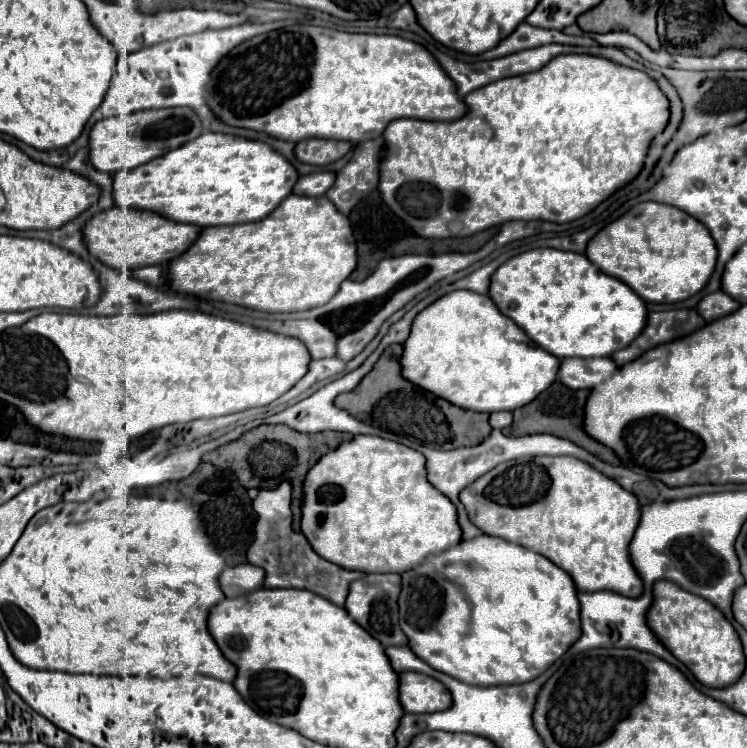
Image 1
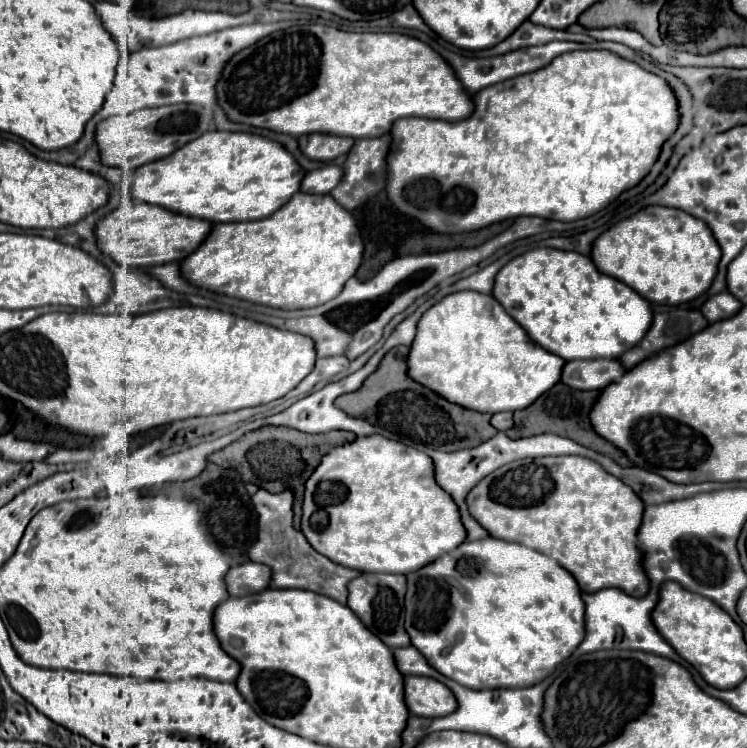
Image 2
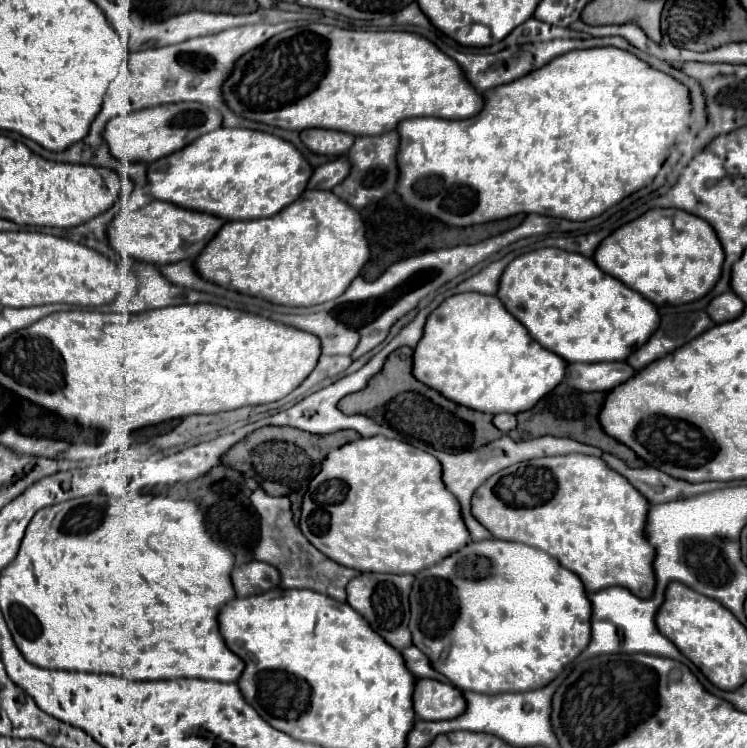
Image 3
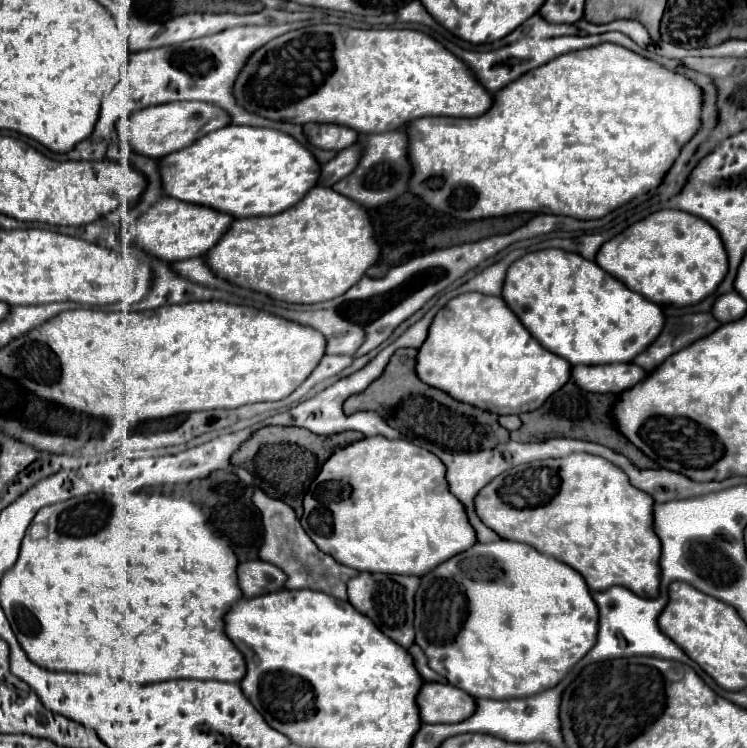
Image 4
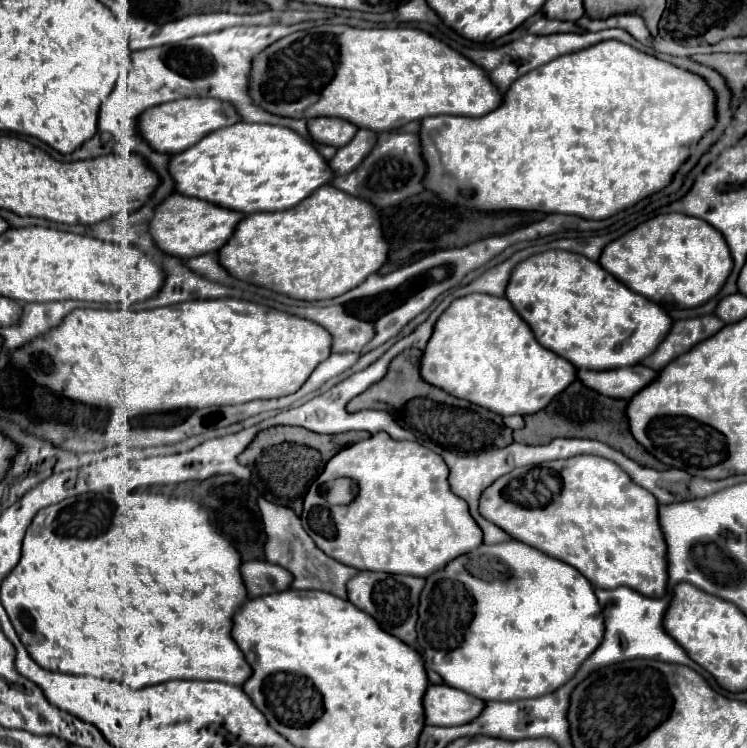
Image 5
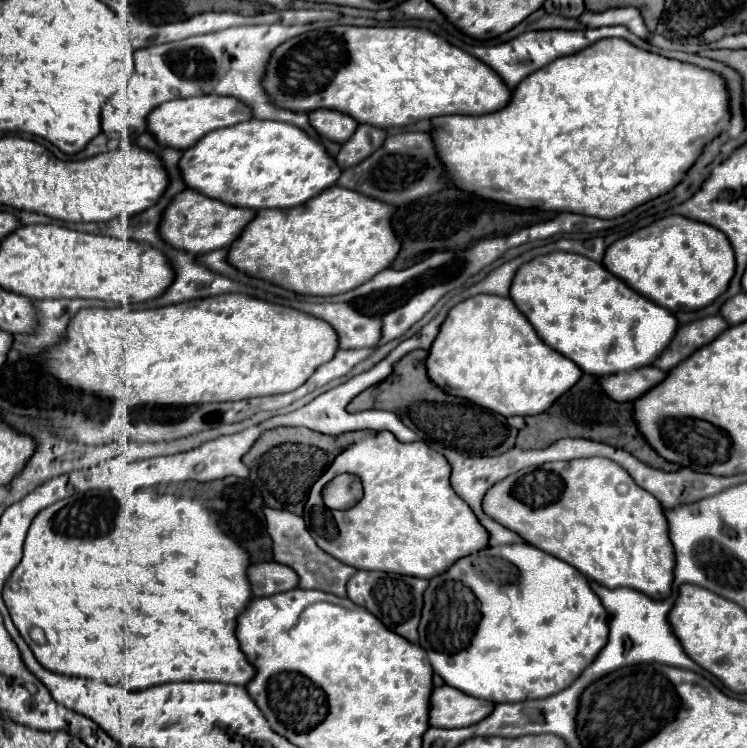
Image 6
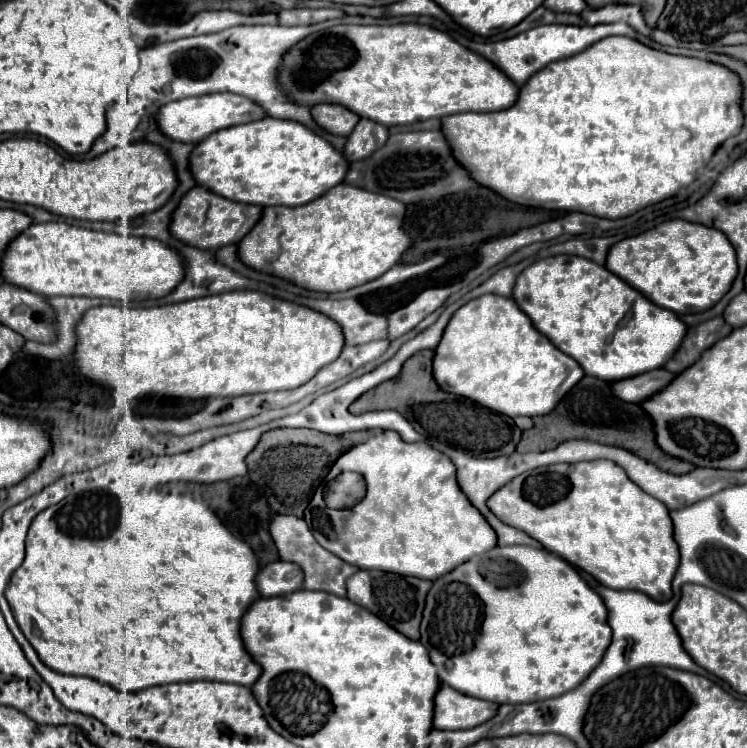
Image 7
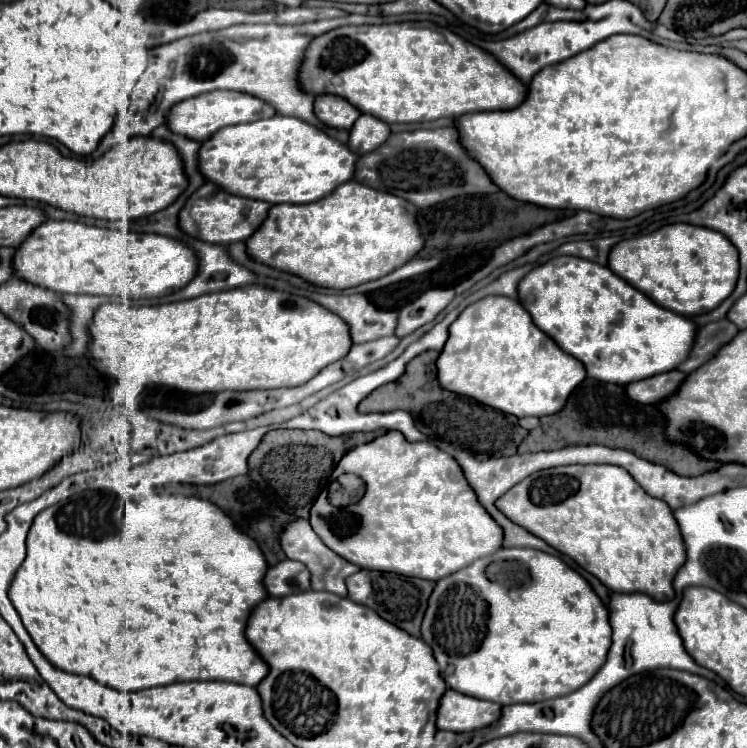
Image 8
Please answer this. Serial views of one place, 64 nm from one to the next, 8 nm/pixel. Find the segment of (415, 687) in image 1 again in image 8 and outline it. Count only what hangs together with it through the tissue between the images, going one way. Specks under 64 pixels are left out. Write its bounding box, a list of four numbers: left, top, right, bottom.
[436,688,502,732]

